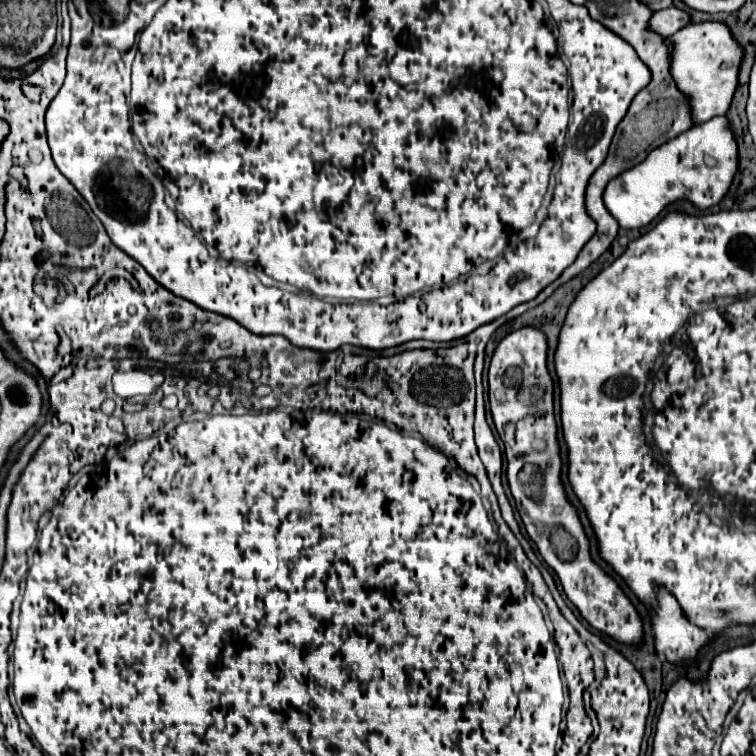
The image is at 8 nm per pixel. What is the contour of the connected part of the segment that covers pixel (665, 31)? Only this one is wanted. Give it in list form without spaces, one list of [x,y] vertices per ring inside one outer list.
[[[664,8],[652,14],[648,20],[648,30],[660,36],[672,36],[672,32],[678,32],[678,28],[690,24],[690,16],[678,8]]]

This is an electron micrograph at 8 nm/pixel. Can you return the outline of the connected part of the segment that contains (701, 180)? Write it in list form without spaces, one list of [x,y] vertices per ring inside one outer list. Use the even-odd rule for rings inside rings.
[[[726,116],[712,118],[700,126],[692,126],[676,140],[662,144],[648,154],[644,164],[616,176],[604,190],[604,206],[624,230],[648,226],[674,202],[690,202],[698,210],[706,210],[722,200],[738,170],[738,146]]]

